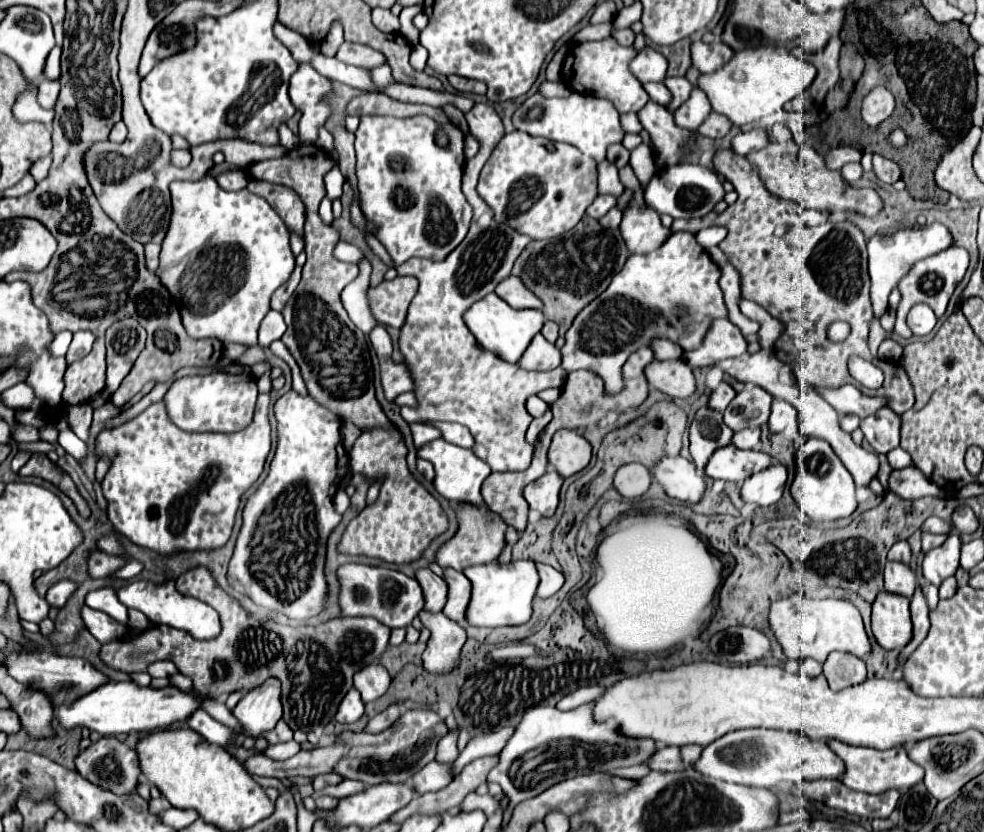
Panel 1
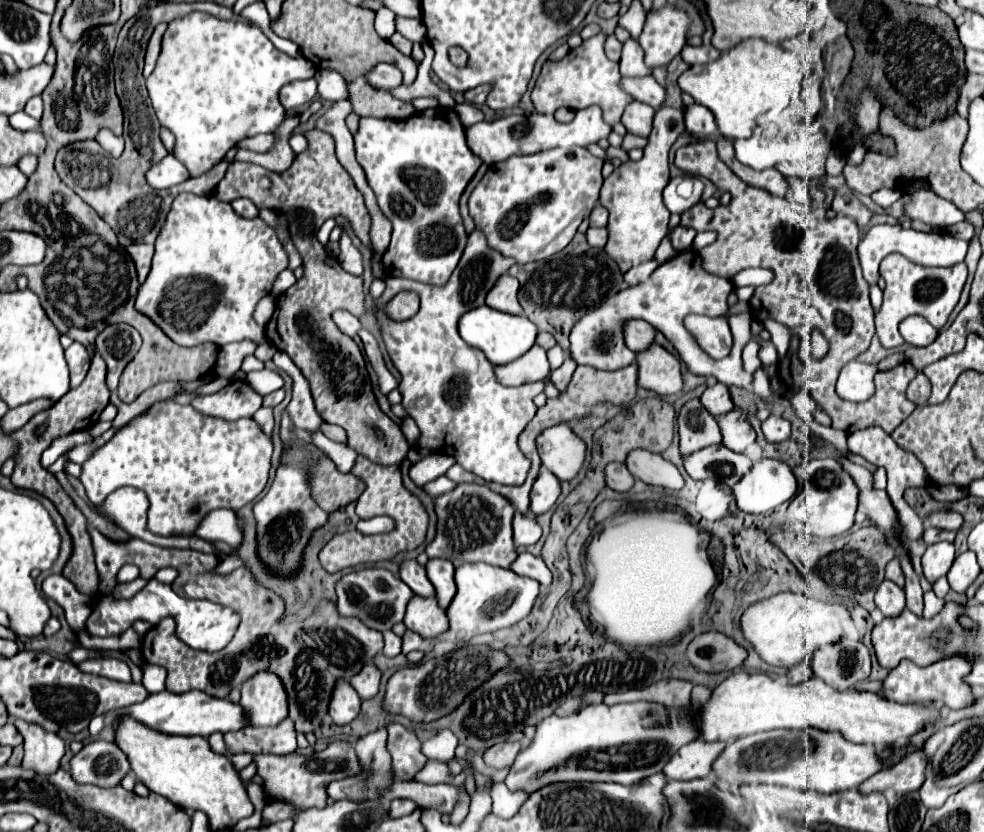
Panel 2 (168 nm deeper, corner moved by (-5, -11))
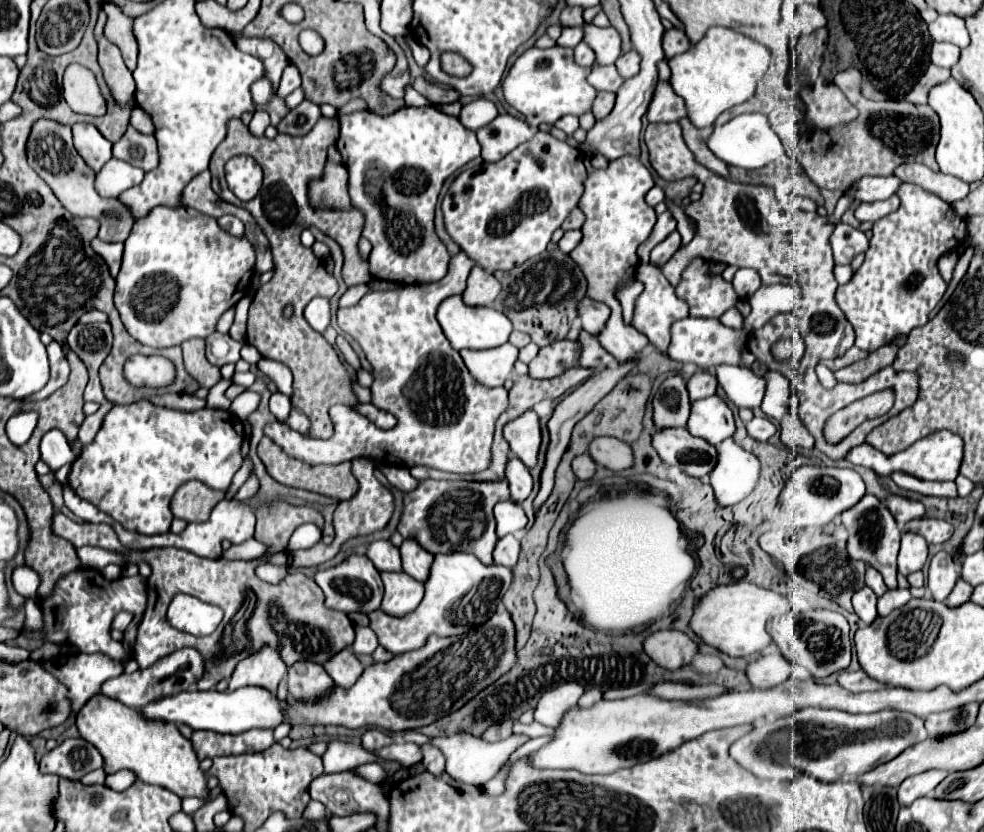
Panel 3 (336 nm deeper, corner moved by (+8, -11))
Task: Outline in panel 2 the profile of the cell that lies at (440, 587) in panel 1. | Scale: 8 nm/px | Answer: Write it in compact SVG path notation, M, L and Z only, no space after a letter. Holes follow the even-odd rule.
M404 560L400 562L400 580L406 582L414 594L420 596L434 596L434 586L430 584L424 566L420 566L416 560Z

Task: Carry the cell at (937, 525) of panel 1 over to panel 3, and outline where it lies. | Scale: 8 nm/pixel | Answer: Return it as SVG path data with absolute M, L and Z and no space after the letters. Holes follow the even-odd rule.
M923 518L915 520L907 526L911 532L923 536L929 544L939 544L951 538L954 528L945 520L933 520L933 518Z

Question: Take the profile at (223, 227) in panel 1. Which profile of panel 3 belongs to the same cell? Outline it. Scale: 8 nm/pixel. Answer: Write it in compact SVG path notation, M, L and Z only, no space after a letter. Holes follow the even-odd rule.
M157 206L135 222L131 236L125 240L123 264L115 288L115 308L127 332L141 344L153 348L177 346L189 338L207 338L217 332L217 322L223 312L249 292L255 274L255 258L255 248L247 236L231 236L219 226L217 218L187 206Z

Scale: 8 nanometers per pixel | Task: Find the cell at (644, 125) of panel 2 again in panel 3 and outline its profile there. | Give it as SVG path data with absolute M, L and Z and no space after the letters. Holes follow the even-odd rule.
M599 92L599 96L595 98L595 104L593 104L595 118L603 120L605 116L609 116L613 106L615 106L615 94L611 94L611 92Z

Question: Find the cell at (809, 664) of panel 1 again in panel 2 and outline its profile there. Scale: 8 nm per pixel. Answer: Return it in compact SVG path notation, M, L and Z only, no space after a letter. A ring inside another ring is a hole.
M800 662L800 664L792 666L792 668L788 668L786 676L790 678L790 682L792 682L792 684L800 684L800 682L808 680L808 678L812 676L812 668L810 668L810 662Z

